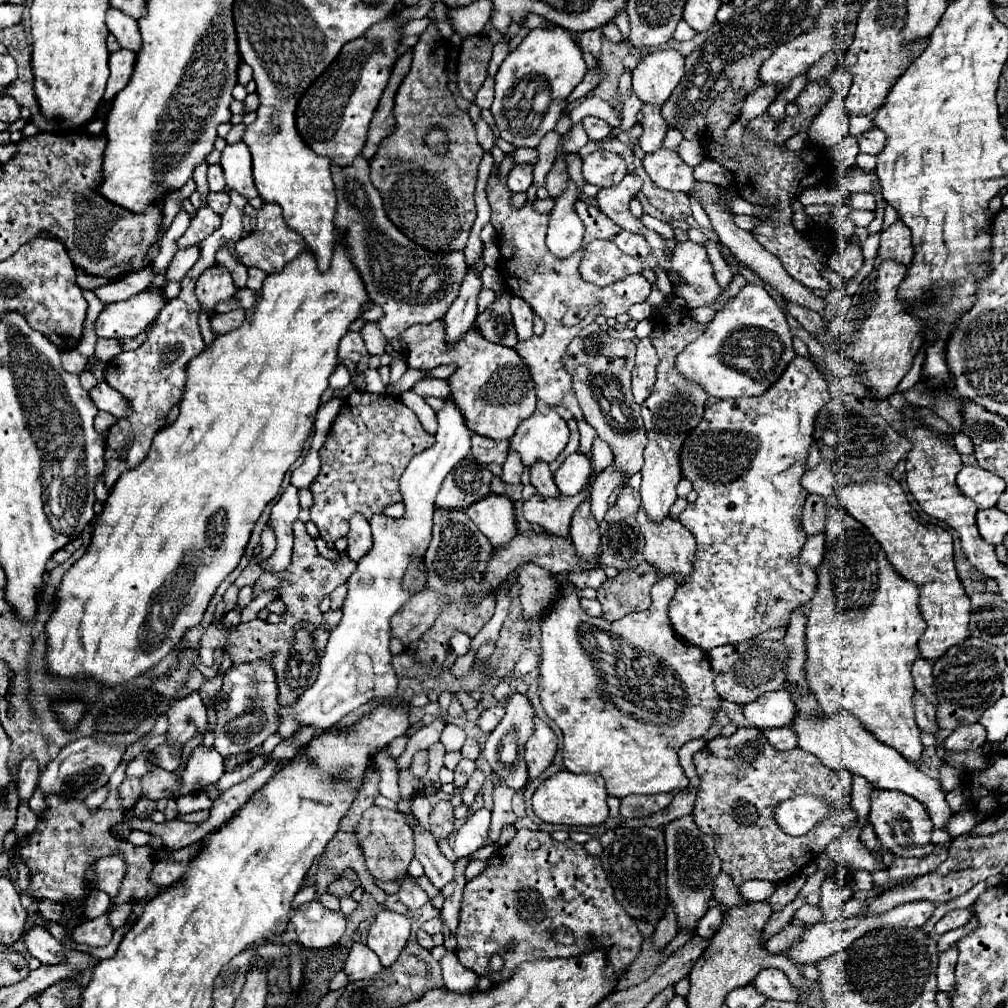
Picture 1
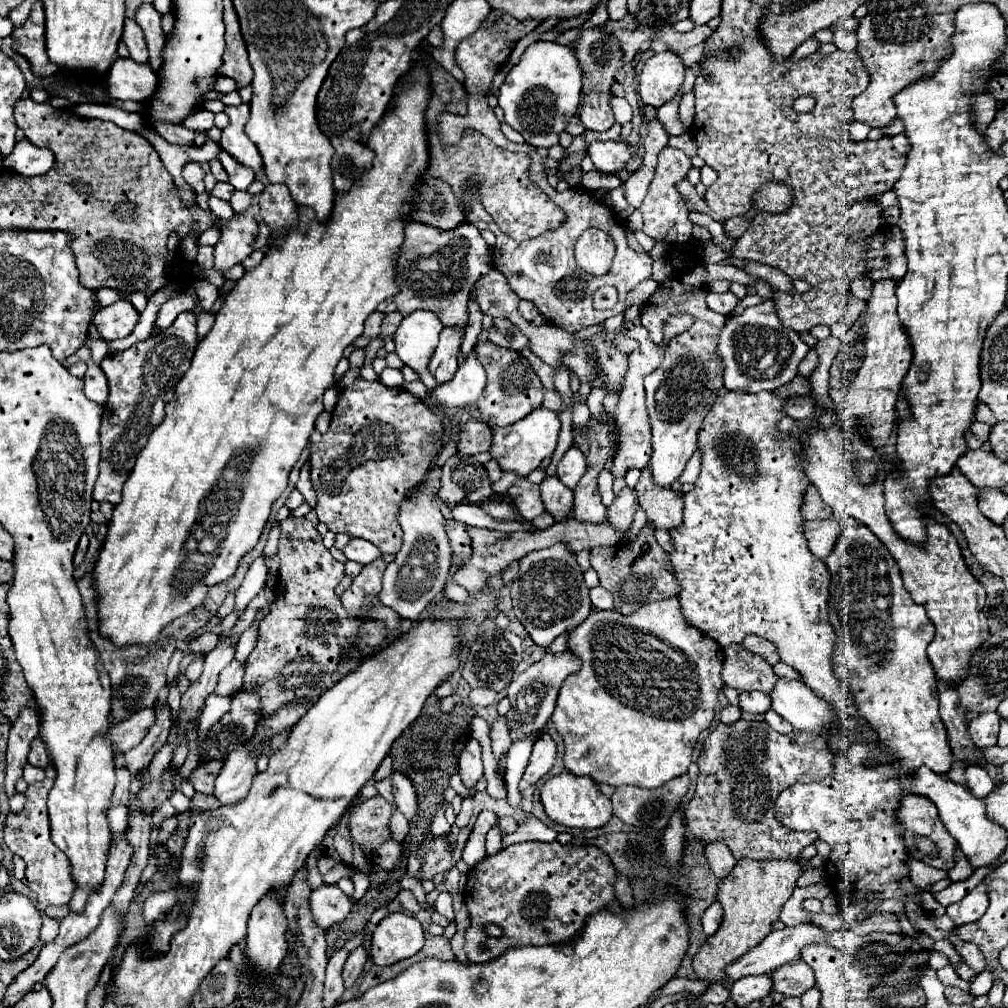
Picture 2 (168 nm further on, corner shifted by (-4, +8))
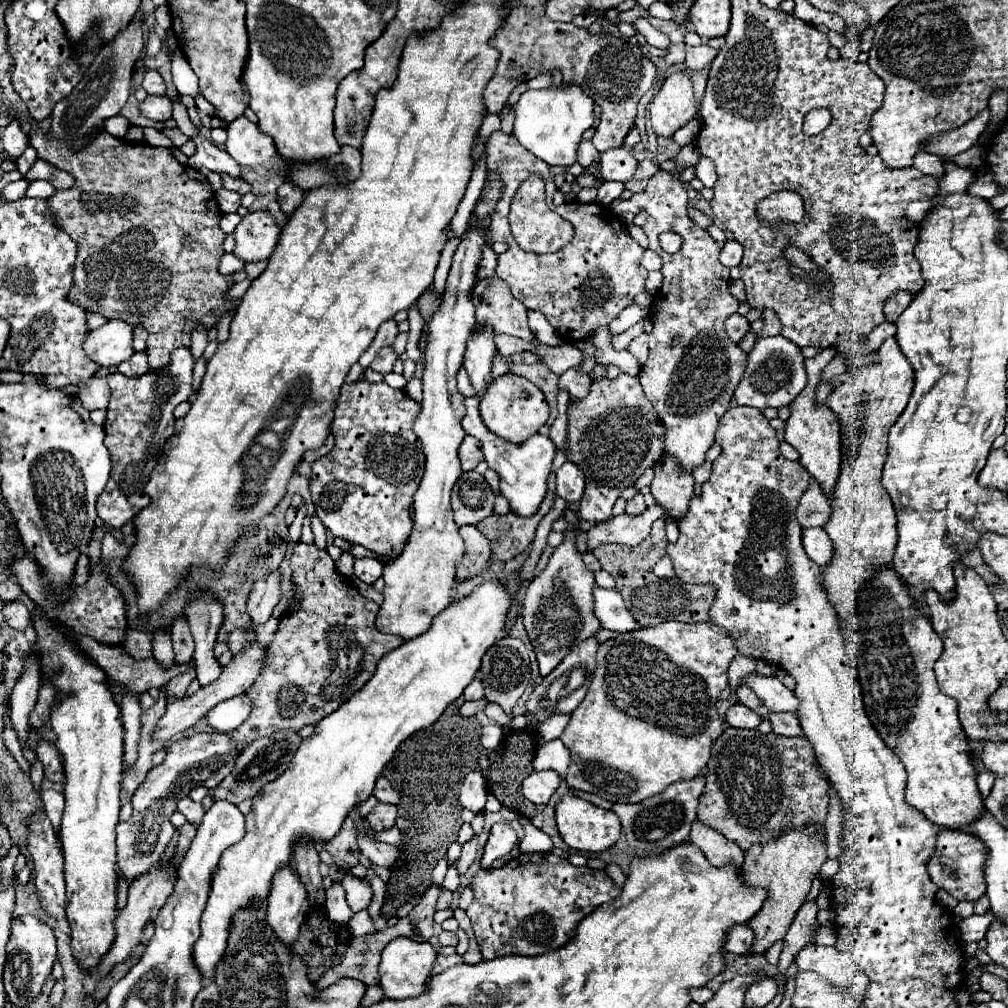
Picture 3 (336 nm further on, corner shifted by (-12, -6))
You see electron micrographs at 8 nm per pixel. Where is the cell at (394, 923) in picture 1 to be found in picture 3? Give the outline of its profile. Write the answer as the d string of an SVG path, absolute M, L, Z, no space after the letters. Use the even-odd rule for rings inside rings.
M404 937L394 939L392 943L388 943L388 947L384 947L380 961L380 985L384 989L384 995L388 999L404 999L428 991L430 971L434 963L436 963L436 951L430 943L416 943Z

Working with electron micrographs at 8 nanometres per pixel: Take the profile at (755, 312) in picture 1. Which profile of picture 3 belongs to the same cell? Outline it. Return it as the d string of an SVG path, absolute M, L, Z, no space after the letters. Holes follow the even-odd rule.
M782 335L766 337L766 339L756 339L756 345L748 355L748 367L744 371L744 377L738 389L734 391L734 399L738 405L746 405L746 407L780 409L790 405L804 387L806 387L806 371L804 371L804 357L800 349L792 345L792 341L784 339Z

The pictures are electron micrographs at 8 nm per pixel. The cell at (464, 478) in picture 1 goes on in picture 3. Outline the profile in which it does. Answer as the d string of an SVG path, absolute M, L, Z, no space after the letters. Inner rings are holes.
M476 471L460 475L452 489L452 511L456 525L476 525L492 515L494 493L486 479Z

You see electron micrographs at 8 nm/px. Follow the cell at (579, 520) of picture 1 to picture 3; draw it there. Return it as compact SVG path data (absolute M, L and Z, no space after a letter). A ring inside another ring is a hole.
M620 373L614 381L602 379L592 383L584 399L570 399L566 431L566 457L586 475L586 489L578 511L584 521L608 521L622 491L632 487L664 455L664 425L646 399L638 377L626 373ZM628 389L632 389L632 397L626 395Z

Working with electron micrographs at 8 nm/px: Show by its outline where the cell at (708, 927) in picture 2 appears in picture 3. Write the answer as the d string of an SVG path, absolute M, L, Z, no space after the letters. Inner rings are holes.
M732 927L732 931L728 933L728 939L726 939L726 951L728 953L734 953L734 955L750 955L750 949L752 949L752 943L754 943L754 933L750 927Z

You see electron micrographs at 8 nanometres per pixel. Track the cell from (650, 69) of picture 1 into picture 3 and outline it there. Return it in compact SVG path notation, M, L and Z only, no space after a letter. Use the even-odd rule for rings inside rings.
M672 73L650 103L650 125L656 135L672 137L698 115L692 81L686 73Z

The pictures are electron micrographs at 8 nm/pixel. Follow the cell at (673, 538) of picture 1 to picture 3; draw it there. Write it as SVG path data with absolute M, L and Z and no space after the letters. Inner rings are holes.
M664 455L654 465L654 481L650 487L654 499L666 509L666 517L678 521L694 495L694 477L688 471L682 471L674 457Z

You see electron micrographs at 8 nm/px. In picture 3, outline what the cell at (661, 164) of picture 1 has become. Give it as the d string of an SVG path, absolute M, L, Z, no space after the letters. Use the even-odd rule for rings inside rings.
M660 171L654 175L654 179L648 183L644 193L632 195L630 199L616 199L610 203L610 209L620 215L620 211L646 211L648 219L644 223L644 233L650 239L650 249L656 251L664 259L662 275L664 283L662 289L654 295L652 299L652 309L650 309L650 319L652 319L652 333L649 334L649 357L640 369L638 377L644 387L646 397L652 401L656 413L660 415L660 421L666 427L666 453L678 459L678 463L686 469L692 471L696 465L704 461L706 451L714 443L714 433L718 427L720 417L728 411L730 399L734 395L734 389L738 387L744 369L746 369L746 355L744 351L728 339L724 321L738 311L738 299L730 293L730 269L724 267L718 261L718 255L724 247L724 243L714 241L708 231L698 227L686 213L688 197L686 197L688 185L682 183L676 175L670 175L666 171ZM672 231L682 237L682 247L678 253L666 253L660 247L660 233Z

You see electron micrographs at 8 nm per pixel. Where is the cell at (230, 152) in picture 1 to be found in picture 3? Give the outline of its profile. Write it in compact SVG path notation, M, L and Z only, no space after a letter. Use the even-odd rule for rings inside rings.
M244 115L234 119L228 127L226 151L240 165L260 165L276 155L276 145L272 137L262 133L256 123L246 119Z

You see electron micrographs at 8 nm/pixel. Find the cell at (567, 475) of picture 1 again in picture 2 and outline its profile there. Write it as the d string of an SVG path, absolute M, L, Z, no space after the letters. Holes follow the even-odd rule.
M570 447L566 451L566 455L562 457L562 461L558 463L558 479L566 487L574 489L578 485L580 477L584 475L584 471L586 471L586 457L584 457L584 453L578 447Z

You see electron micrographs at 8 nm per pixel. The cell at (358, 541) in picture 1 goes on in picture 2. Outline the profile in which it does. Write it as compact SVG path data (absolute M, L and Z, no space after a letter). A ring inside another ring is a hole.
M350 539L350 543L344 547L344 555L350 561L358 561L362 565L368 565L380 555L380 551L374 543L370 543L366 539Z

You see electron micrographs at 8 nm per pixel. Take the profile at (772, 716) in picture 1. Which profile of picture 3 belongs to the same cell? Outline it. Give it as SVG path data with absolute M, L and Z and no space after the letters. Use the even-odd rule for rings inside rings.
M734 703L734 705L726 711L726 723L728 723L730 727L756 729L756 727L760 725L760 721L762 721L762 719L760 719L752 709L744 707L742 703Z

